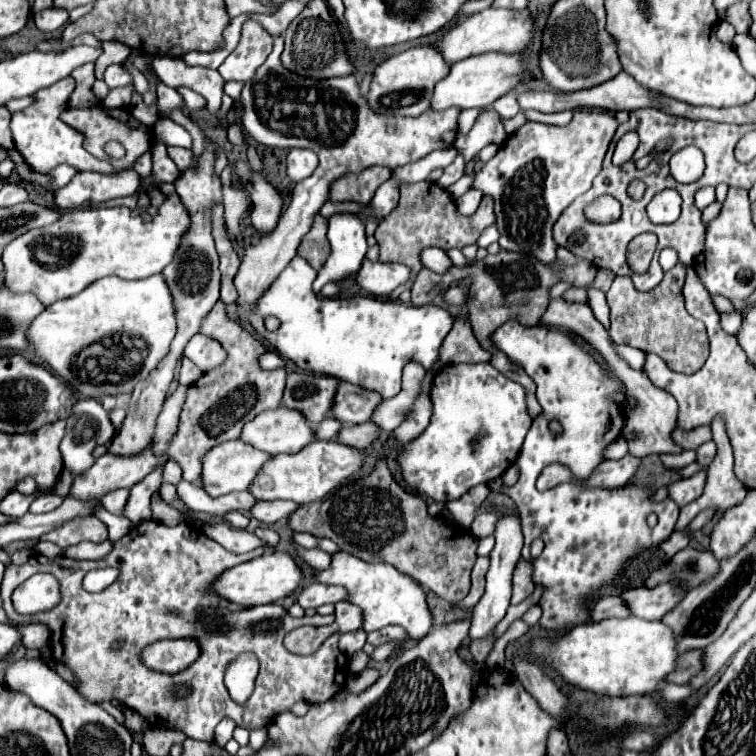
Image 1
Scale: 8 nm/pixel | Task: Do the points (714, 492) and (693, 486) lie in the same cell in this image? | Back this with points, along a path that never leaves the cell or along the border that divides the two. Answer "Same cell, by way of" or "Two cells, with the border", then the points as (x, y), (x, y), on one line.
Two cells, with the border (681, 508), (685, 507), (685, 505), (693, 503), (695, 499), (699, 499), (699, 497), (703, 495), (706, 483), (706, 472)

